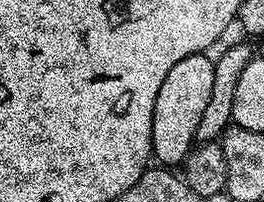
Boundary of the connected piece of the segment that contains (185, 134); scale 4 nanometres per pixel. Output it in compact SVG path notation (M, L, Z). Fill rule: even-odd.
M202 52L190 54L190 58L182 58L182 62L176 63L162 81L162 90L158 90L158 102L154 102L152 123L152 154L161 165L183 165L185 157L192 151L198 121L210 103L215 69L216 61L211 55Z

